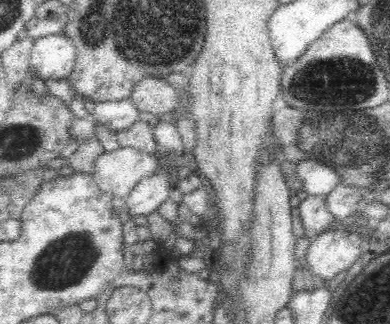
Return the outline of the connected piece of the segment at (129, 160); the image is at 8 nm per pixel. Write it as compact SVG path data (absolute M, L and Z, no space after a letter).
M132 147L118 148L96 159L91 176L100 191L125 199L139 181L156 173L159 164L155 154Z

